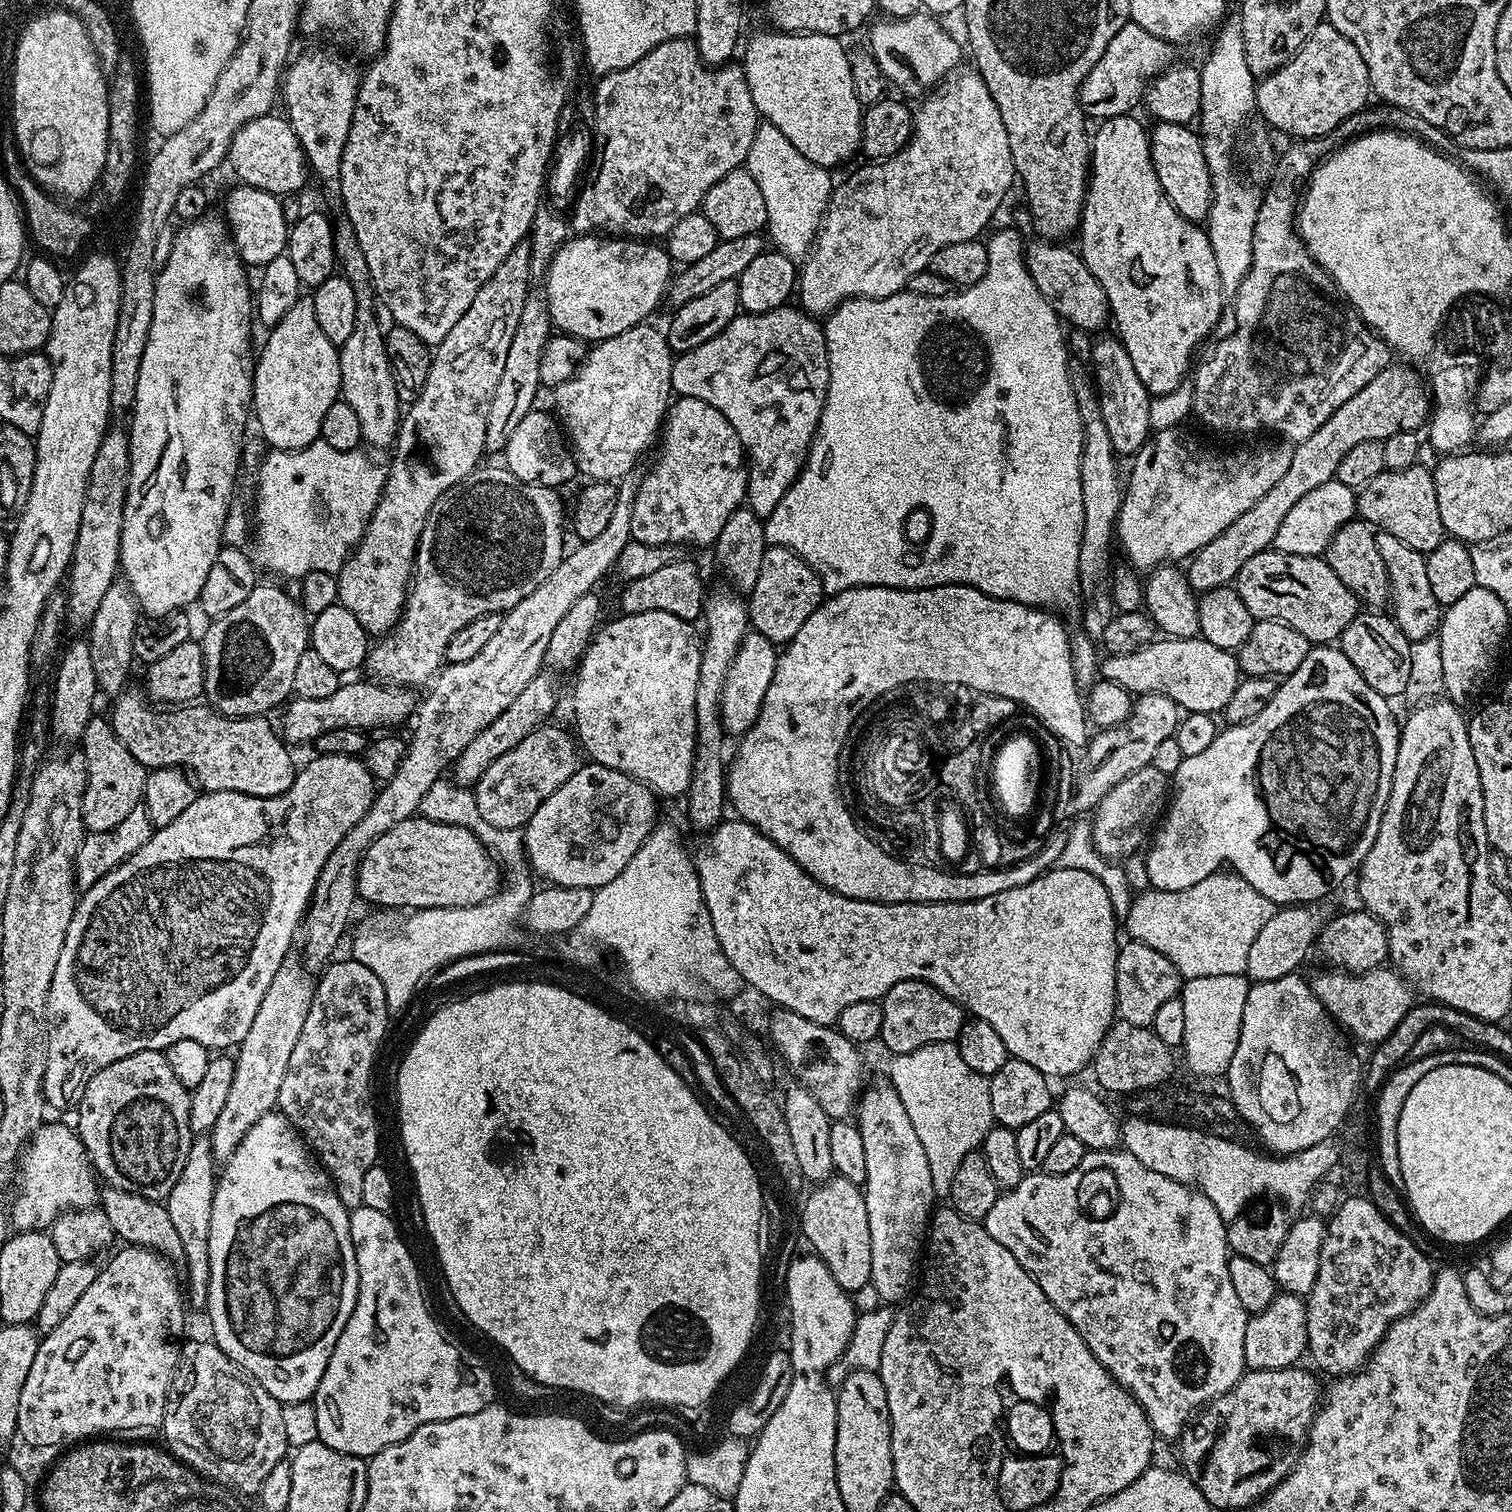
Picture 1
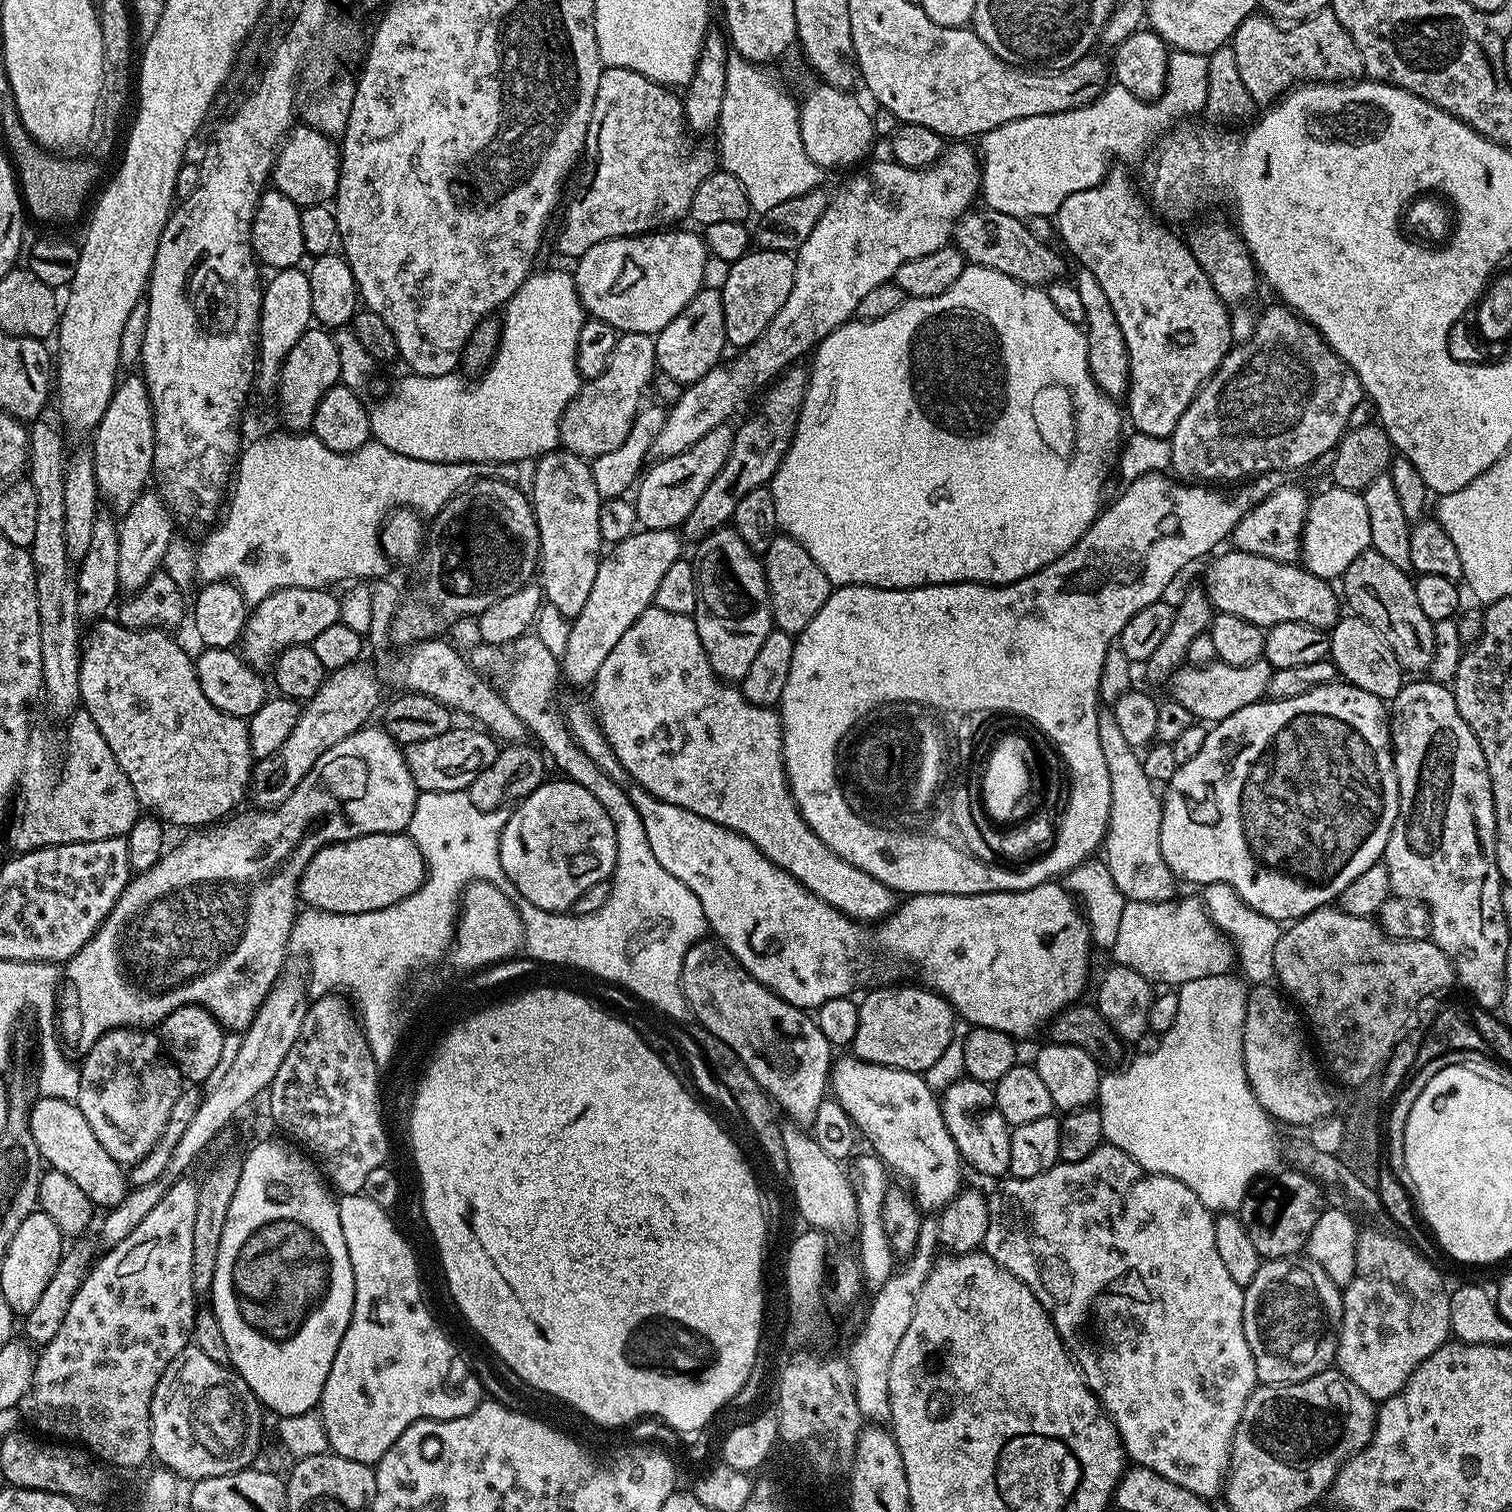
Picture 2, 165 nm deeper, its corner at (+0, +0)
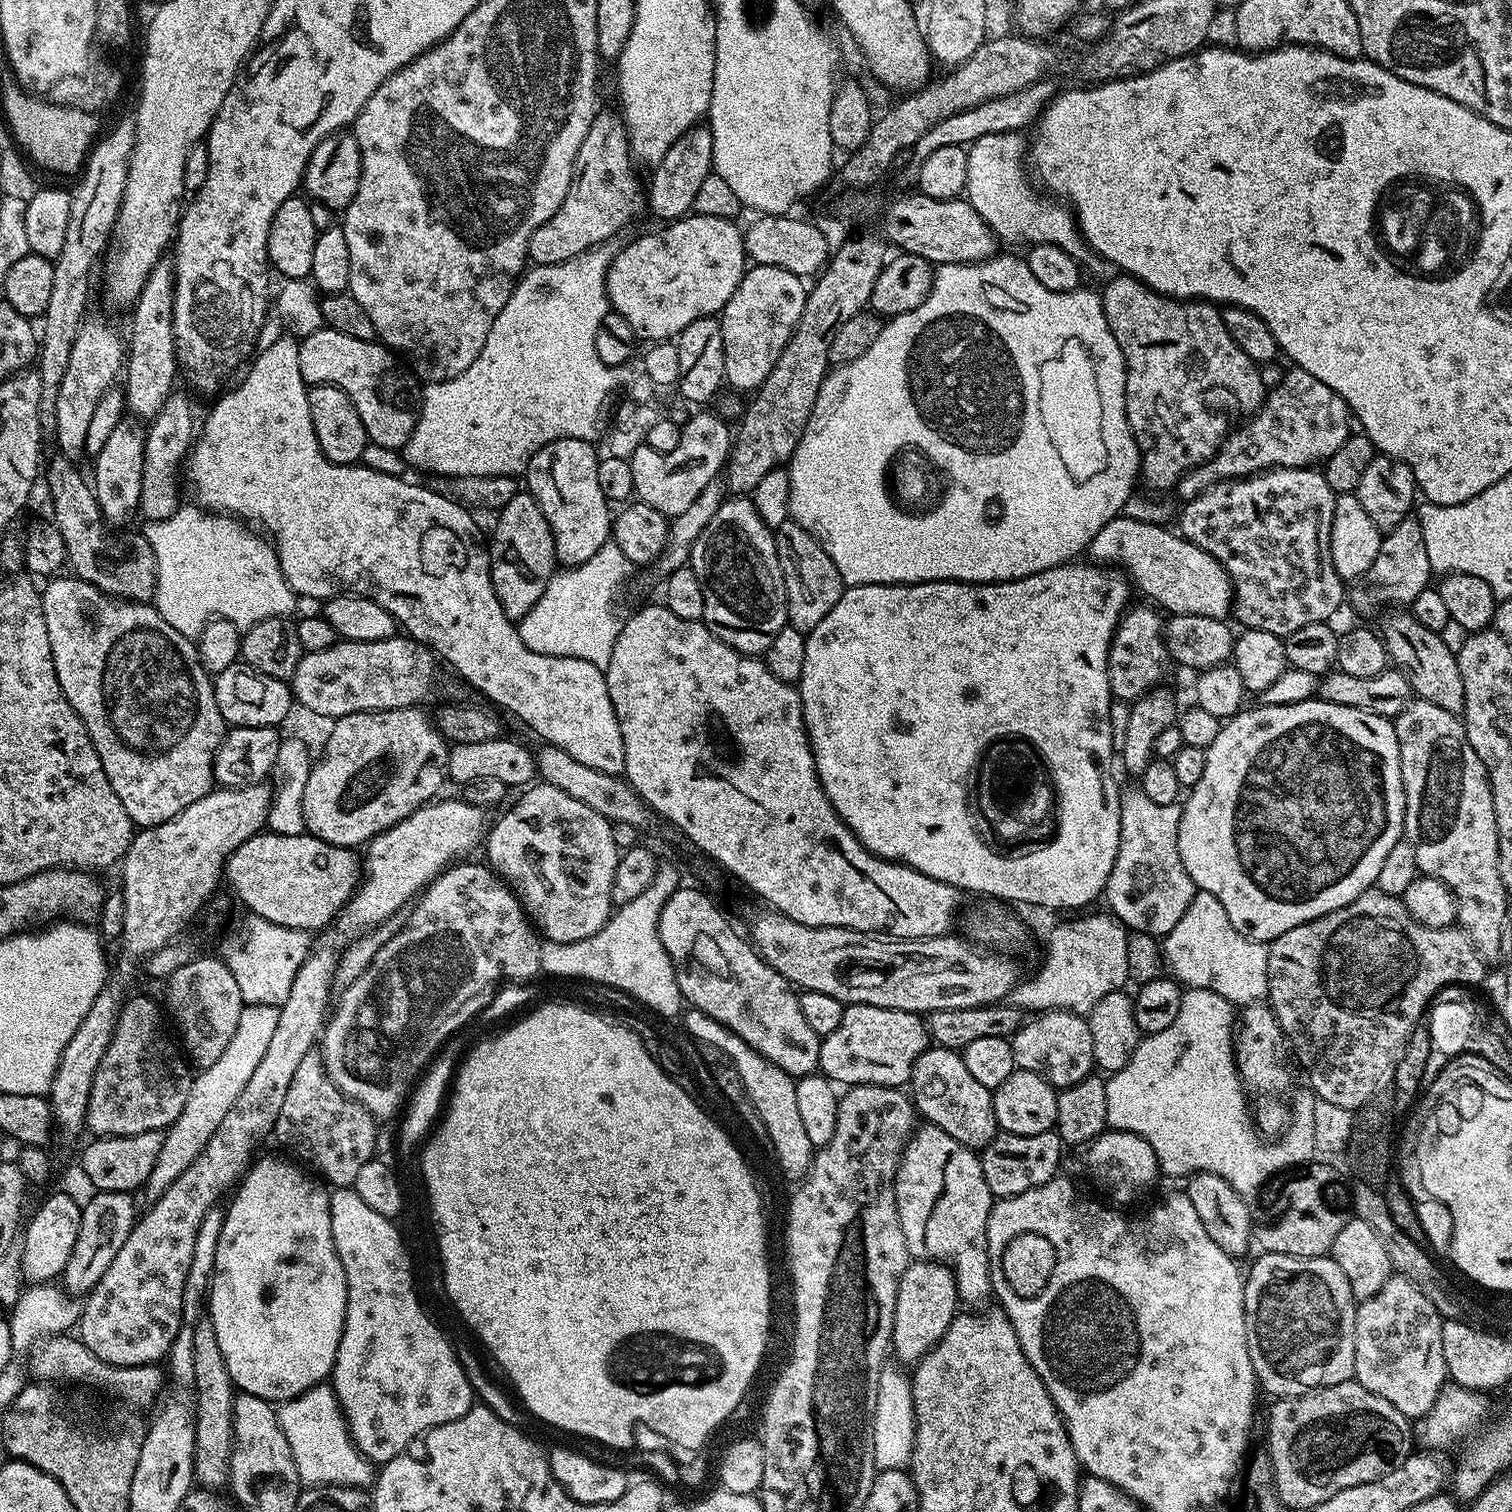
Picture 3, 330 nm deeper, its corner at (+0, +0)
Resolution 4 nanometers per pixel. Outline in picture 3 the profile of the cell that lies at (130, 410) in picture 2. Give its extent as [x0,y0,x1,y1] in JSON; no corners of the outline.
[122,258,177,422]

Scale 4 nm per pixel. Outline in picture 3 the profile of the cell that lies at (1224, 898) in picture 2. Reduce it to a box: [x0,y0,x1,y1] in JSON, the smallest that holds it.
[1162,891,1268,1006]

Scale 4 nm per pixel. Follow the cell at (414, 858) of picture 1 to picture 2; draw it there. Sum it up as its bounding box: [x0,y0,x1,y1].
[298,832,425,914]

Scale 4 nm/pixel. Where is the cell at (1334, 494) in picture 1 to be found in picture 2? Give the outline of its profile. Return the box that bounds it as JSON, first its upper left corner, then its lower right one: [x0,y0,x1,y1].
[1302,486,1371,582]

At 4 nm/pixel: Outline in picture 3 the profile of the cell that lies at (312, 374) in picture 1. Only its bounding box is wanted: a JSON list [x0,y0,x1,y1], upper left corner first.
[298,326,421,449]

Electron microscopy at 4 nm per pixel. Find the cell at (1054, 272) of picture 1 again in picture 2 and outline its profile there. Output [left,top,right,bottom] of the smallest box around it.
[954,206,1065,286]

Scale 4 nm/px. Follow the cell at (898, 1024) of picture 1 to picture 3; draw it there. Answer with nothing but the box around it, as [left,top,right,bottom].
[819,1004,929,1088]

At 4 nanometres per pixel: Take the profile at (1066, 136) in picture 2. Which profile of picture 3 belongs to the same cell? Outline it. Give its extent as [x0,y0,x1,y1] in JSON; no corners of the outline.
[965,132,1114,282]

